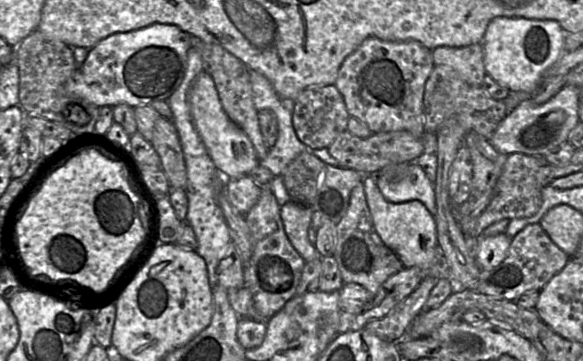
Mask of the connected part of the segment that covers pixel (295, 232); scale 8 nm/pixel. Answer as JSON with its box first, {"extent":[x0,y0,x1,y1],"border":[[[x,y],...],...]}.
{"extent":[280,201,322,262],"border":[[[289,201],[281,206],[280,216],[288,239],[302,258],[306,262],[322,258],[315,245],[309,241],[309,228],[312,221],[311,207]]]}

